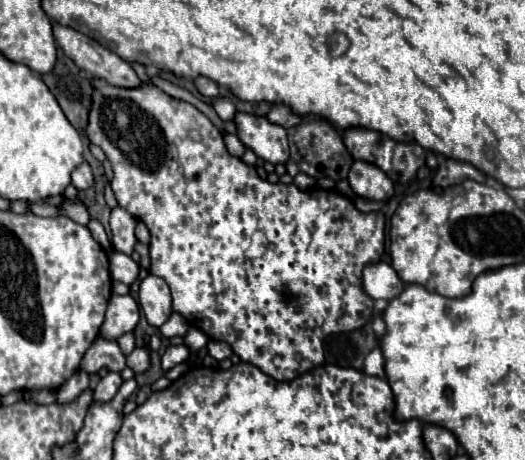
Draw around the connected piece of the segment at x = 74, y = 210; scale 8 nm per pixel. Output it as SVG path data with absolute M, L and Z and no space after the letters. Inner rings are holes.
M64 204L64 206L62 206L62 212L64 212L68 218L72 218L74 222L82 224L82 226L86 226L88 220L90 220L88 210L86 210L84 204Z

